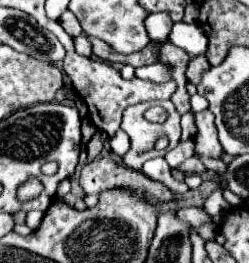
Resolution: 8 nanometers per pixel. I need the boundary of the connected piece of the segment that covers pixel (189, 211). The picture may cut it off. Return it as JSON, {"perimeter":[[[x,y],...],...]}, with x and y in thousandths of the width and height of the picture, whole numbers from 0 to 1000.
{"perimeter":[[[775,783],[735,787],[711,798],[711,821],[727,829],[727,837],[759,844],[783,871],[795,871],[819,848],[859,852],[851,825],[819,791]]]}

